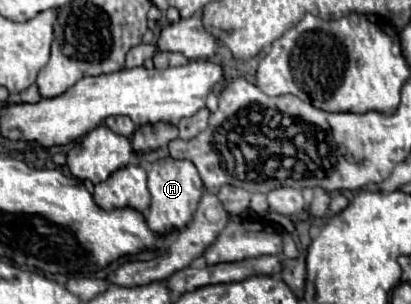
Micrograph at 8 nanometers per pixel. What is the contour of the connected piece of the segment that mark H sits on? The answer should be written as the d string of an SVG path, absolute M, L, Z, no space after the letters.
M172 157L158 159L150 165L148 189L152 193L152 205L146 213L146 223L154 233L160 235L170 231L182 231L196 213L196 207L202 199L202 181L196 167L190 161L176 161Z

